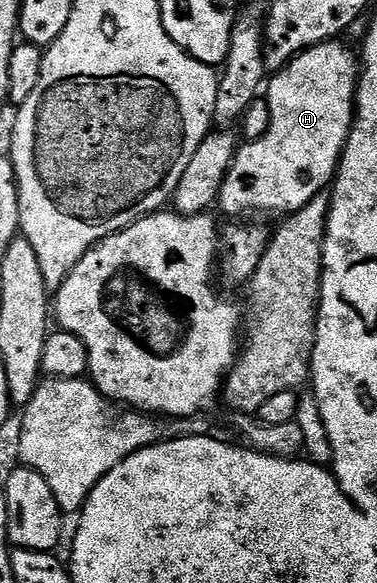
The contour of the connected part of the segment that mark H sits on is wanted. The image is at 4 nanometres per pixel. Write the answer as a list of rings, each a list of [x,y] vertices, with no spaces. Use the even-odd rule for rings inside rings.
[[[334,39],[328,40],[325,44],[313,46],[309,50],[302,52],[301,55],[294,56],[287,67],[270,77],[269,83],[265,88],[265,99],[271,115],[269,130],[265,130],[265,134],[261,138],[244,143],[236,151],[231,163],[231,169],[227,171],[227,177],[221,186],[217,201],[218,207],[223,207],[225,215],[243,216],[246,212],[283,212],[282,214],[290,214],[301,210],[301,206],[305,206],[314,196],[320,195],[326,189],[323,188],[326,184],[328,187],[334,181],[339,170],[339,162],[343,158],[343,148],[347,145],[347,139],[351,133],[351,125],[355,123],[355,89],[359,87],[359,73],[361,71],[361,64],[357,59],[356,53],[354,56],[345,45],[339,43],[343,42]]]

